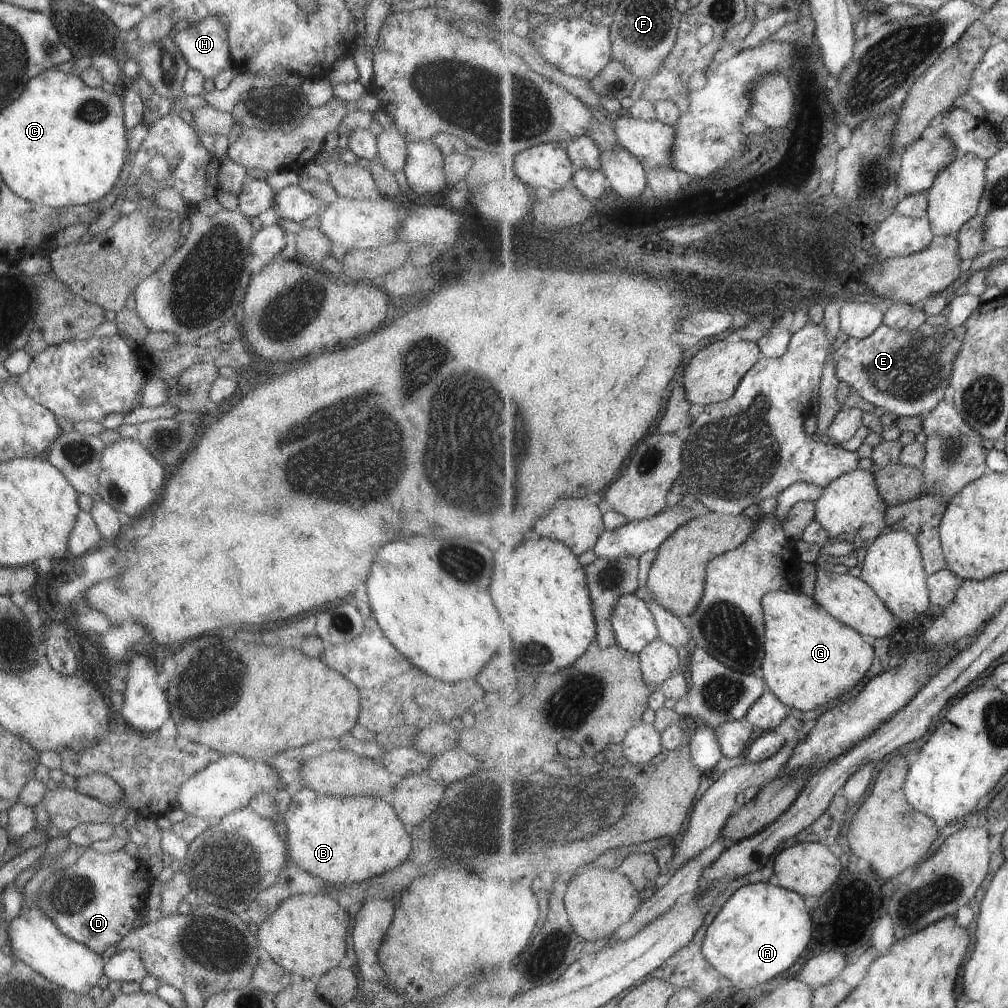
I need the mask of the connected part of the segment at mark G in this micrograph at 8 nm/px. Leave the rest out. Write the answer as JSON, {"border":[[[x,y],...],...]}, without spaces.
{"border":[[[800,590],[771,591],[762,598],[762,605],[766,614],[766,657],[761,668],[761,678],[783,704],[803,712],[825,706],[837,698],[843,698],[870,672],[875,660],[874,645],[865,642],[854,627],[829,614],[813,596],[810,598]]]}

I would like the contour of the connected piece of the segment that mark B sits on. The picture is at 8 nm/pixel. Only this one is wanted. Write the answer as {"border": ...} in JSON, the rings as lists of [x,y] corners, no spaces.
{"border":[[[303,787],[290,796],[284,815],[287,828],[286,858],[301,870],[320,878],[325,883],[354,885],[379,876],[403,862],[410,852],[408,828],[397,818],[389,800],[369,795],[322,795]]]}

